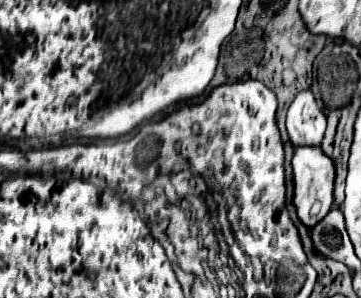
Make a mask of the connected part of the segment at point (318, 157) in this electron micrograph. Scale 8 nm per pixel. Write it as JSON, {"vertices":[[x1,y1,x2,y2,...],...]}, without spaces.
{"vertices":[[309,146,297,148,293,156,293,184,295,184,293,202,297,206,297,216,307,228,315,228,317,222,321,222,333,206,333,188,335,188,333,160,327,158,321,148,309,148]]}

